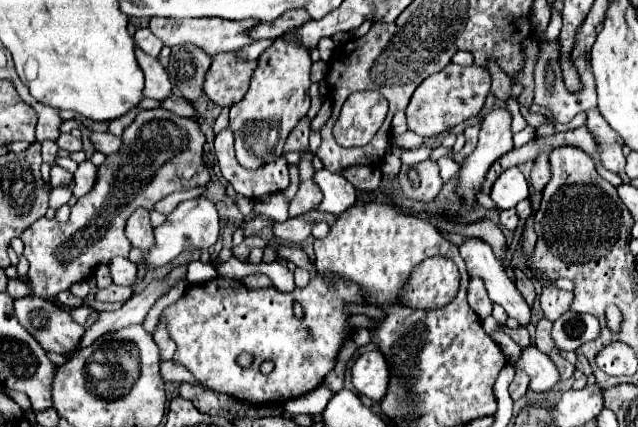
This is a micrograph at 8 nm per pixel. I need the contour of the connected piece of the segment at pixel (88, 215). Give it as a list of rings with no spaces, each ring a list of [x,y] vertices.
[[[141,110],[133,124],[123,132],[123,150],[109,154],[97,168],[97,180],[85,196],[71,206],[67,222],[41,218],[21,234],[25,258],[29,260],[29,284],[39,298],[55,298],[71,284],[87,280],[95,266],[109,264],[111,258],[127,258],[131,244],[125,236],[125,222],[137,210],[153,210],[155,202],[171,192],[205,186],[211,178],[203,160],[205,134],[199,124],[189,118],[171,114],[169,110]]]

